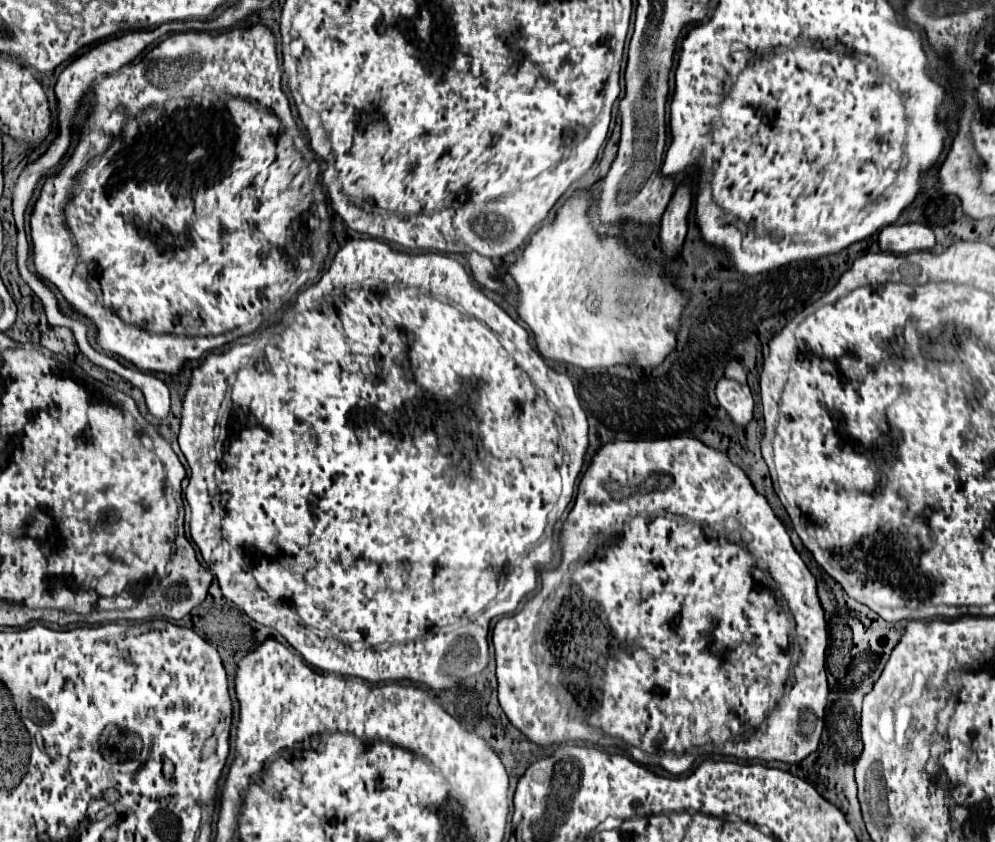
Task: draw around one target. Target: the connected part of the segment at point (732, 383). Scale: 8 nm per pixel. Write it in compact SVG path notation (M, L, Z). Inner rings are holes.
M722 376L716 384L716 398L738 426L746 426L752 420L754 400L748 384L740 384L732 378Z

